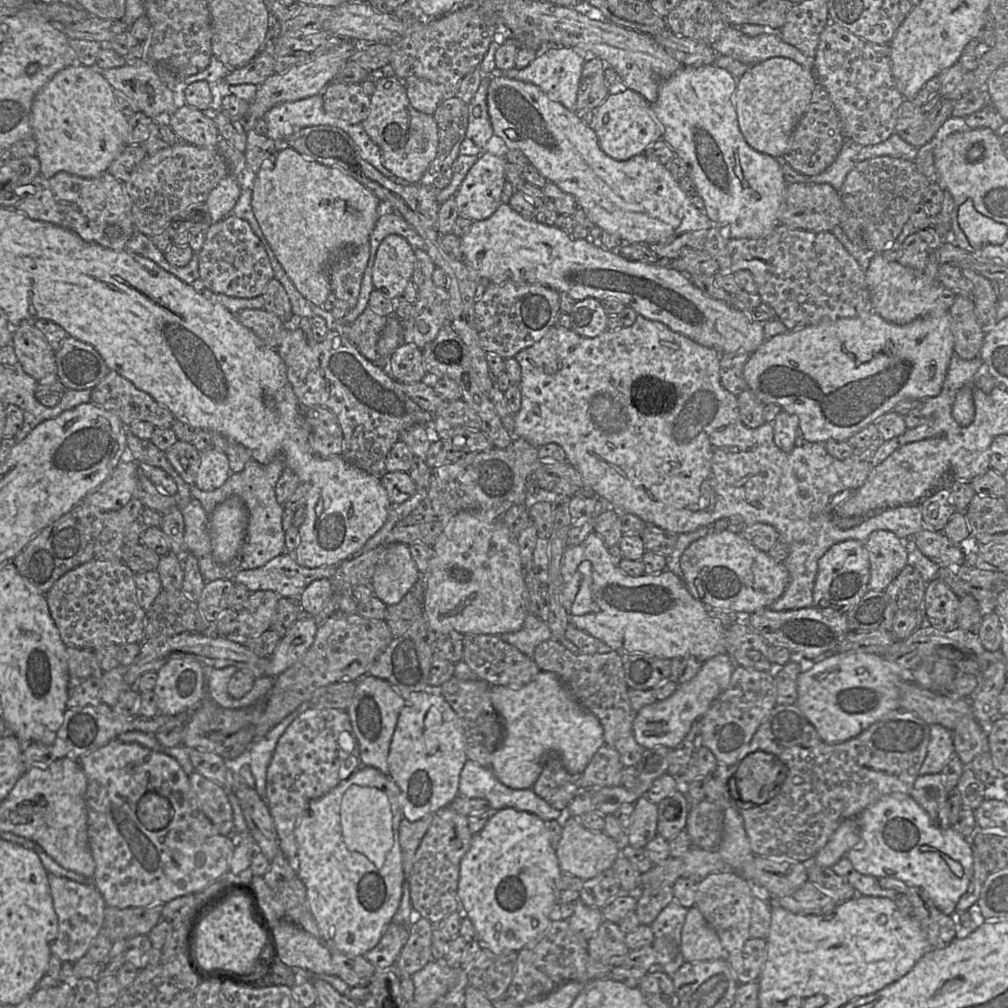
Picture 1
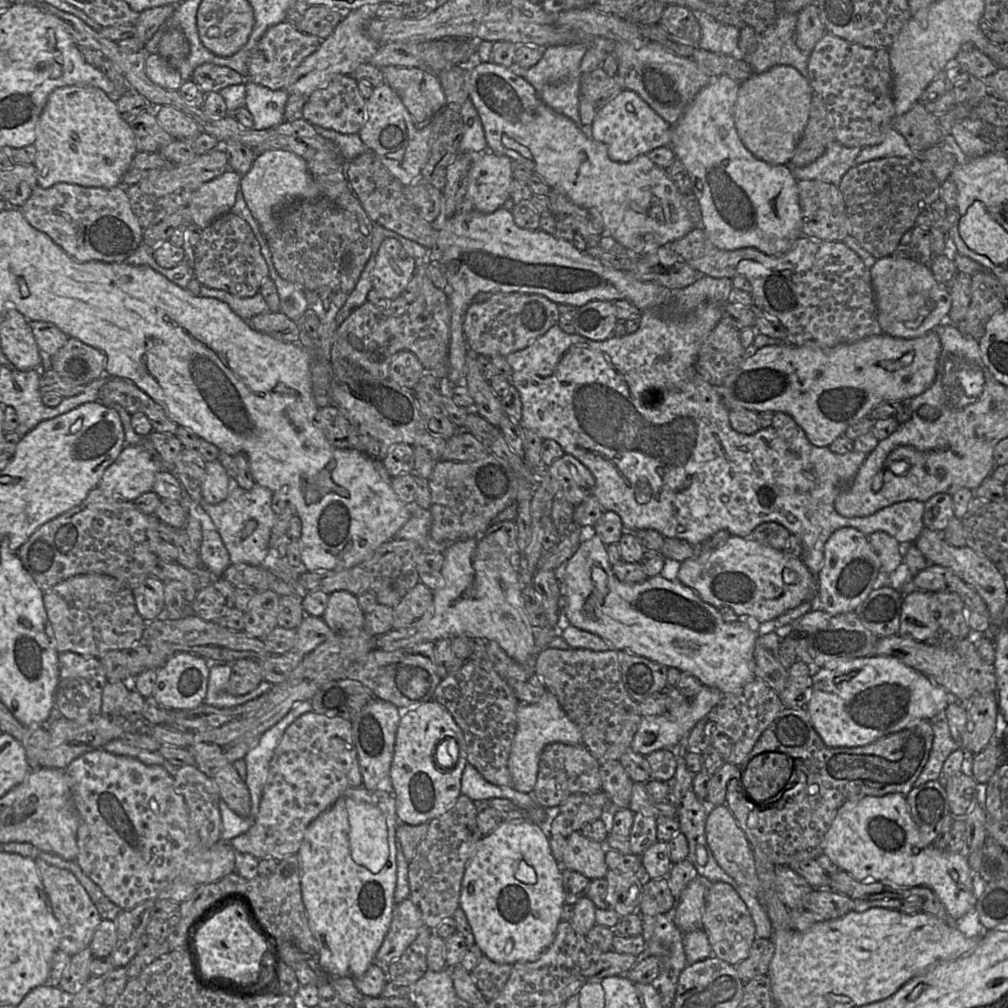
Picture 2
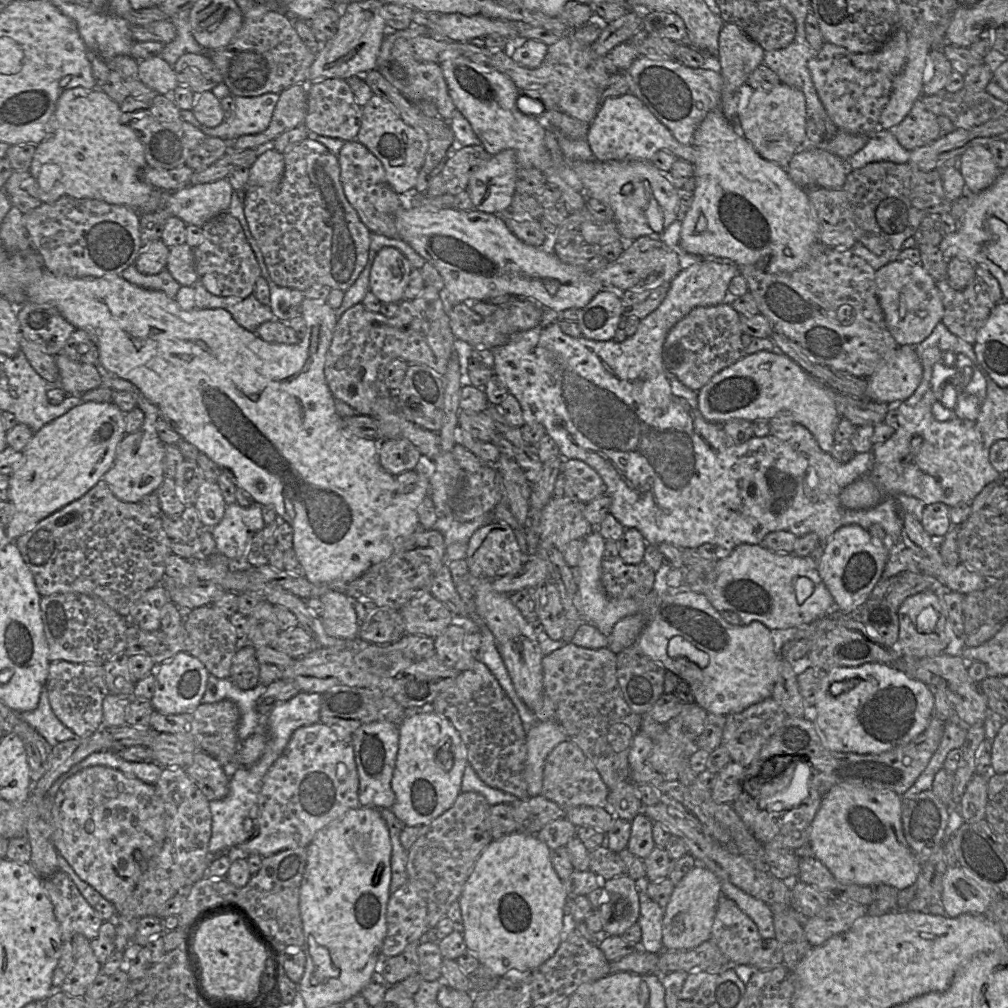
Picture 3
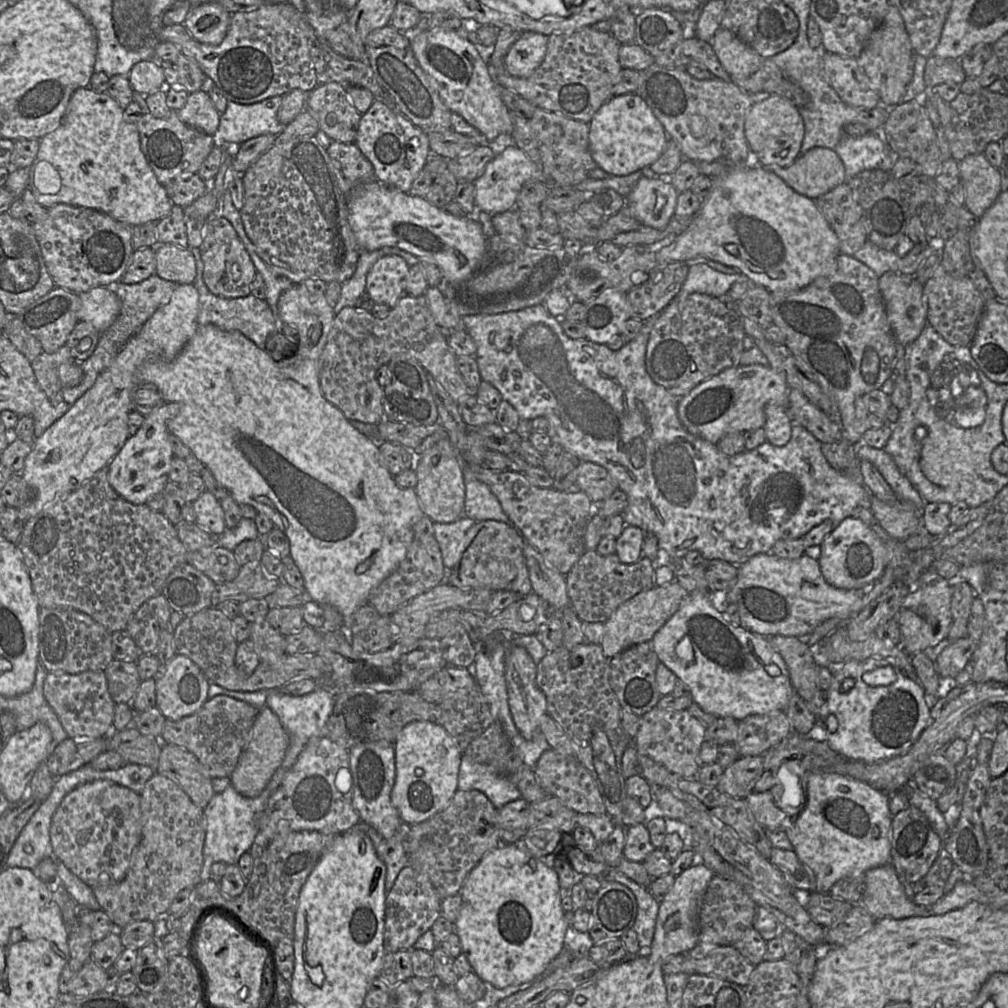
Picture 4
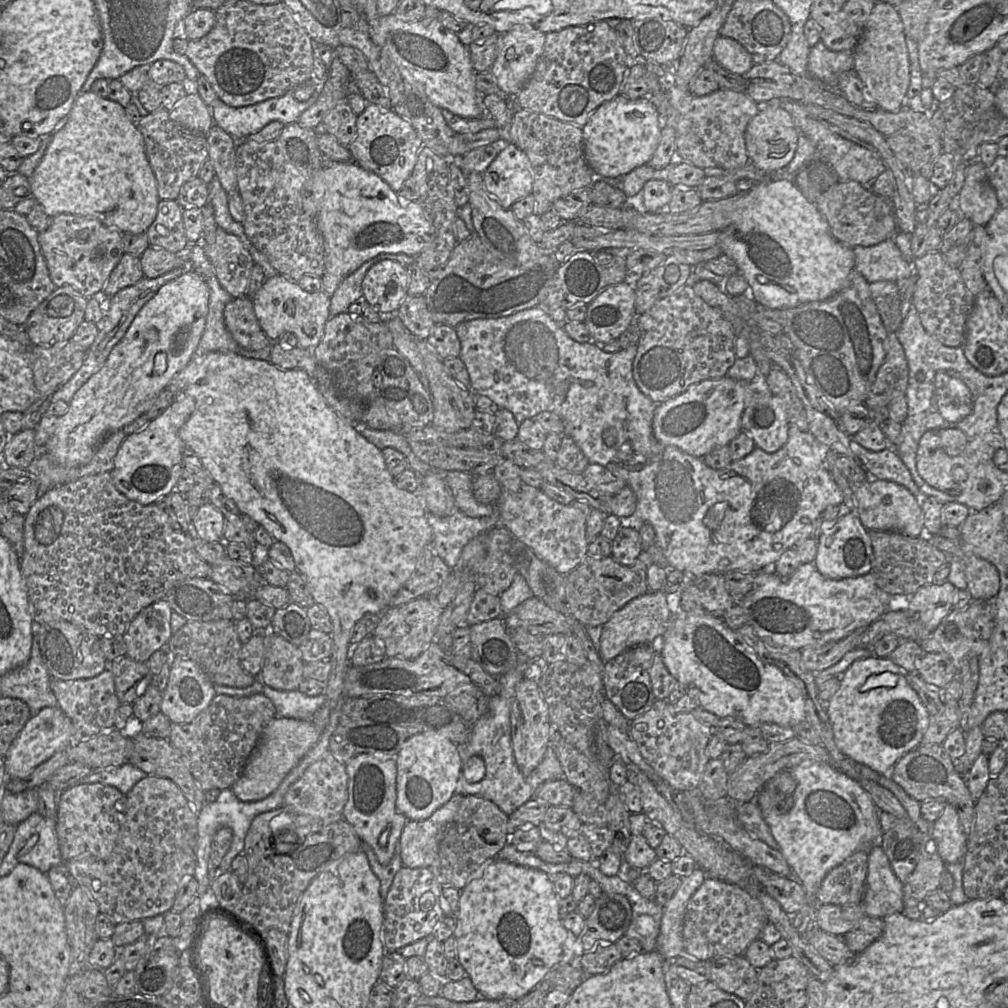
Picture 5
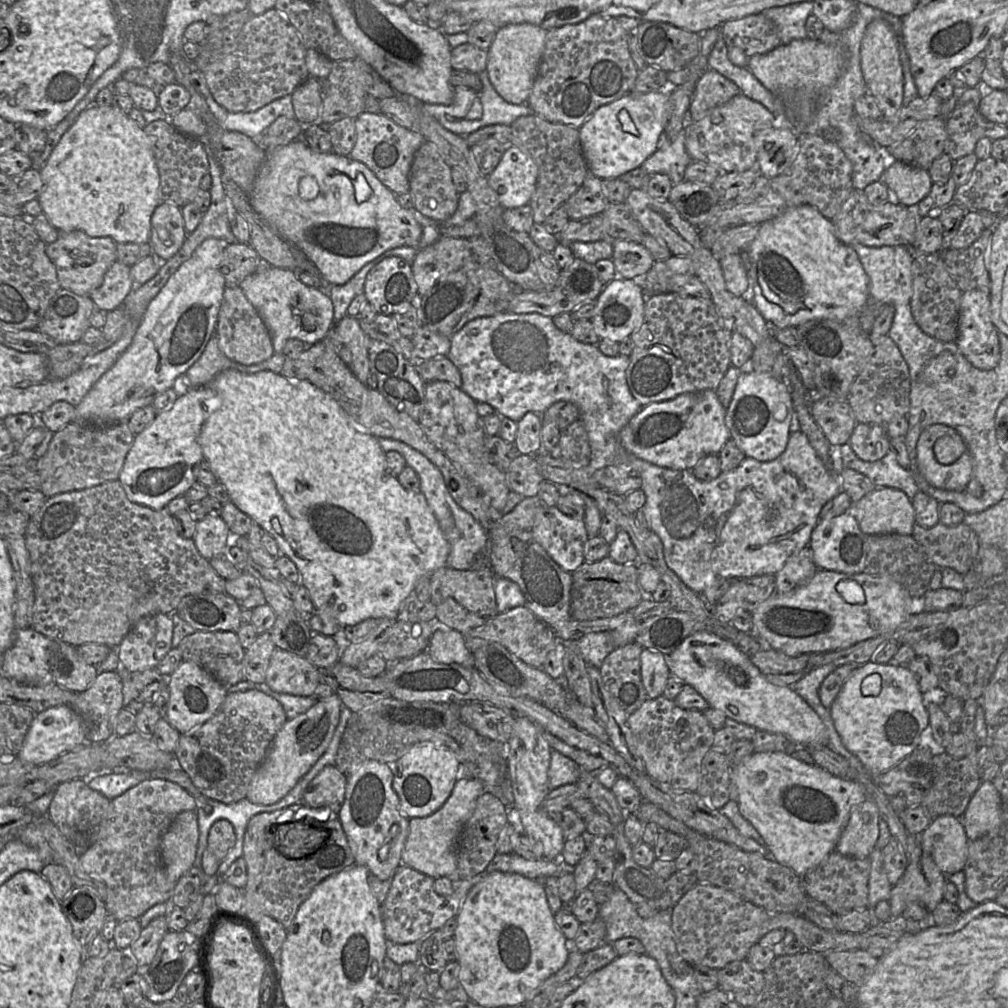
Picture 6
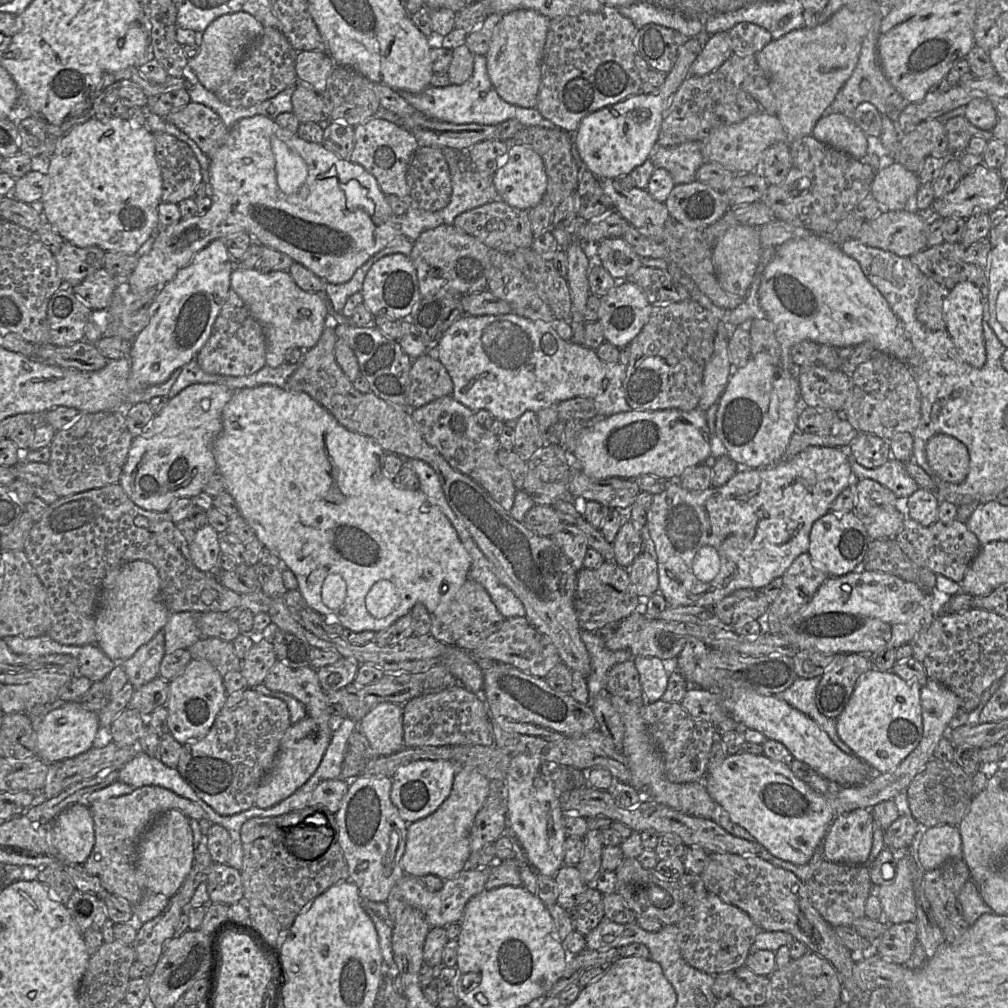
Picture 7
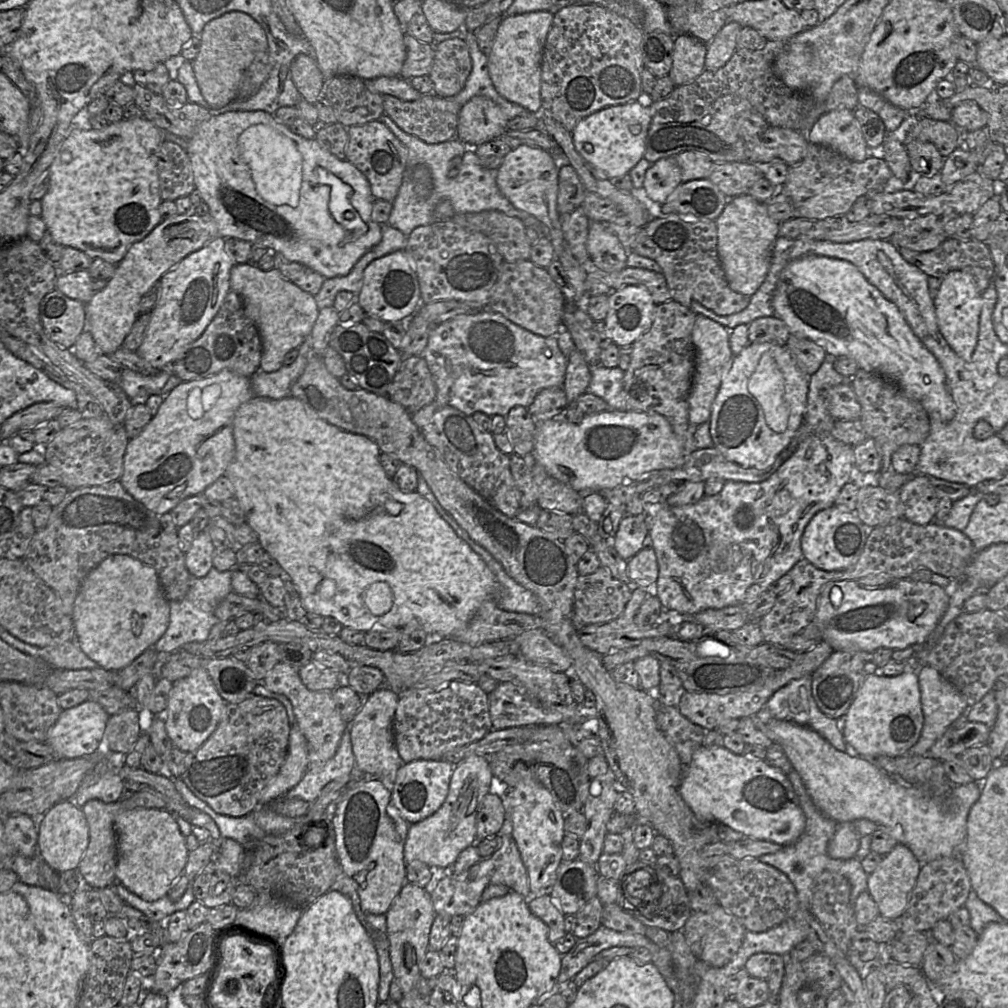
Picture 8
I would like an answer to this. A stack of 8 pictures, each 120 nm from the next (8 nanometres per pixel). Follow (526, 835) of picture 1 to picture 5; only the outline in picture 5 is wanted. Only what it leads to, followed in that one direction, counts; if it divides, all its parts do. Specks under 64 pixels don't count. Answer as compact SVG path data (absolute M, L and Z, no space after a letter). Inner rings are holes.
M496 857L492 860L485 861L468 880L464 888L460 891L458 910L455 914L456 928L453 936L456 939L457 958L465 969L466 976L471 979L474 987L485 999L499 1000L510 998L517 1000L531 992L545 975L560 962L562 959L563 944L567 938L568 930L563 926L562 919L559 915L559 900L560 898L554 889L552 877L547 873L538 869L500 860Z

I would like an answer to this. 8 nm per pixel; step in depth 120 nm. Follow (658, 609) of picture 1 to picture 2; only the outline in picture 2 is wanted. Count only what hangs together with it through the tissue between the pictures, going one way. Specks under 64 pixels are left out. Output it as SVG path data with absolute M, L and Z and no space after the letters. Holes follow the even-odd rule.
M580 527L582 542L575 554L566 562L563 569L557 568L555 571L557 579L559 580L561 593L562 593L562 619L563 623L568 623L581 630L593 633L608 643L610 643L614 650L628 651L632 654L645 657L651 661L657 662L668 668L676 668L681 672L687 672L695 676L703 686L717 688L722 694L733 693L740 688L744 687L747 683L756 679L755 676L755 661L754 661L754 648L755 641L758 637L758 633L751 629L751 627L744 621L725 622L719 612L719 609L713 605L704 602L700 596L691 588L682 584L677 579L668 580L662 577L660 574L654 577L648 577L646 580L628 584L618 580L612 571L612 566L608 560L608 554L606 545L600 539L600 537L592 530L592 527Z

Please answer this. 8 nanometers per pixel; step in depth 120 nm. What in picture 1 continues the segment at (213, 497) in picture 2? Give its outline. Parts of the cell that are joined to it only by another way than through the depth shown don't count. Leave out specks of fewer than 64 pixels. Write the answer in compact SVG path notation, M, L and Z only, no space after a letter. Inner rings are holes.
M215 448L199 452L201 464L194 486L202 491L213 491L221 487L230 475L227 455Z

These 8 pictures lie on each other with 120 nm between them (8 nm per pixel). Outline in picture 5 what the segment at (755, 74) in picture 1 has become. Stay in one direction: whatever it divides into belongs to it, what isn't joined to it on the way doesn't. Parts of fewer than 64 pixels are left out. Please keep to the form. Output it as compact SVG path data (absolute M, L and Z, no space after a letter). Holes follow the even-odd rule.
M762 105L760 111L749 121L745 130L749 161L765 172L775 172L785 168L795 155L798 139L799 131L792 116L779 106Z

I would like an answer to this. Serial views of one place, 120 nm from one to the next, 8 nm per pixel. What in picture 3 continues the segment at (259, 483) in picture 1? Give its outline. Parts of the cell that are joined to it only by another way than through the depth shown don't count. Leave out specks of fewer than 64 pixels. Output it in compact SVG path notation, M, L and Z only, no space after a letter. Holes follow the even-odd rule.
M235 502L226 505L223 518L210 530L217 552L233 563L245 563L251 539L265 526L262 505L253 503L250 507L241 507Z

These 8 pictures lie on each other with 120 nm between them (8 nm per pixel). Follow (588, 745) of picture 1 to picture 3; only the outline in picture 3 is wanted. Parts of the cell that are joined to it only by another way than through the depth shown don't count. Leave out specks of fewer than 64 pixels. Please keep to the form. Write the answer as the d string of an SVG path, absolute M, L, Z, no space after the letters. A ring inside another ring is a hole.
M556 720L538 722L526 732L524 778L529 797L541 795L543 768L547 755L567 736Z

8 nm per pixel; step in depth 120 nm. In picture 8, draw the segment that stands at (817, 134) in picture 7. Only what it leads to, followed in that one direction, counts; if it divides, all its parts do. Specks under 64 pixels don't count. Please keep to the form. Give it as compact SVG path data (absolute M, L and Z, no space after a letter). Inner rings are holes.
M839 108L822 114L806 133L809 143L828 147L851 161L867 158L867 145L853 111Z

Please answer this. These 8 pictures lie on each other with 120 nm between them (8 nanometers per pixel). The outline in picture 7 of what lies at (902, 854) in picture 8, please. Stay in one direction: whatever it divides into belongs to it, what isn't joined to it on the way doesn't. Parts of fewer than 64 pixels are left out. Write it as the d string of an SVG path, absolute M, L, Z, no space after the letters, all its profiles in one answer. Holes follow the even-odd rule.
M907 856L897 860L894 879L890 883L875 886L873 892L879 898L885 922L898 924L915 921L915 895Z

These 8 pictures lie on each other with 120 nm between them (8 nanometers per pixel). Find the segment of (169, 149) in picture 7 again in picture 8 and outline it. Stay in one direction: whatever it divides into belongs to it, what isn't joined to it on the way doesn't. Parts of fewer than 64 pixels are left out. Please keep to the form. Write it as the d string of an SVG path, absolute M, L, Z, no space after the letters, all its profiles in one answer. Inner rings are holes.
M163 141L157 152L157 171L162 201L176 201L196 189L187 152L171 141Z

